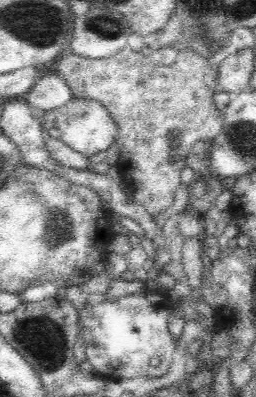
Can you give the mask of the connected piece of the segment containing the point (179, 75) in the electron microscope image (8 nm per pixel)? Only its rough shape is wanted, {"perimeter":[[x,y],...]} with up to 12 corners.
{"perimeter":[[126,45],[70,53],[74,96],[118,123],[119,175],[154,217],[223,126],[219,65]]}

